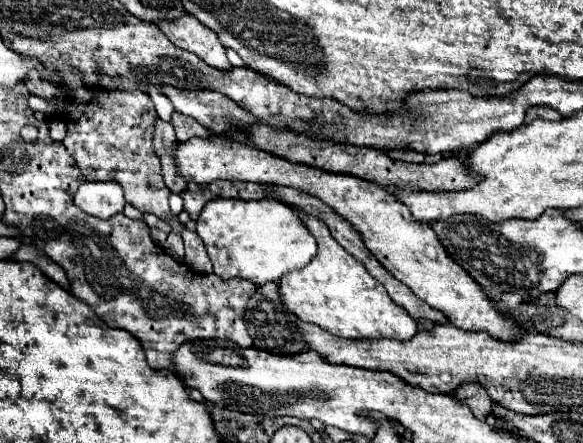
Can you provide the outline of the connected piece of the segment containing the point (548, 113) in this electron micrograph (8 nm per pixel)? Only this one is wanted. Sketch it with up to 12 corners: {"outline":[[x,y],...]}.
{"outline":[[530,107],[528,115],[560,121],[562,115],[550,107]]}

